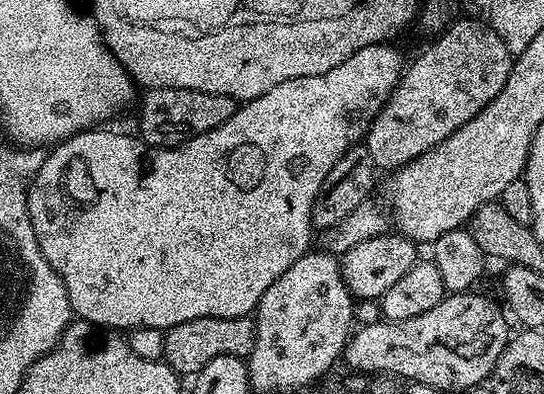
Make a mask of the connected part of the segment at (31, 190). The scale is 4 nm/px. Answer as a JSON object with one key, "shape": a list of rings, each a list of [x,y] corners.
{"shape":[[[375,42],[353,52],[349,60],[341,60],[337,68],[321,72],[321,76],[297,76],[293,80],[285,80],[285,84],[277,84],[277,88],[269,88],[261,96],[246,99],[236,109],[234,116],[225,120],[225,124],[209,132],[201,132],[201,136],[193,136],[179,146],[156,146],[152,149],[134,133],[118,134],[115,130],[107,130],[111,128],[83,130],[58,143],[52,149],[55,151],[44,157],[33,181],[27,187],[27,211],[45,260],[49,260],[49,264],[63,281],[72,315],[84,322],[92,322],[94,326],[116,332],[140,330],[142,326],[166,332],[172,326],[196,320],[197,317],[250,315],[258,306],[261,296],[265,296],[269,284],[273,284],[273,280],[277,280],[277,276],[281,276],[281,272],[289,268],[289,264],[293,264],[302,254],[312,249],[311,209],[325,176],[333,172],[333,164],[341,160],[344,152],[366,135],[372,120],[377,112],[381,112],[404,72],[405,58],[403,62],[402,52],[391,45],[387,42]]]}

